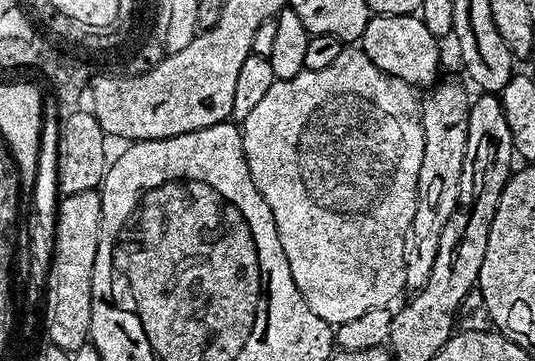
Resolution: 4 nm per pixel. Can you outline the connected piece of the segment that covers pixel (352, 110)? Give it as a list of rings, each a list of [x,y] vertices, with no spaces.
[[[345,47],[342,55],[338,55],[338,59],[334,59],[334,63],[330,63],[330,67],[325,67],[322,71],[305,69],[303,73],[294,75],[294,79],[276,80],[242,123],[246,163],[262,199],[266,199],[270,207],[270,215],[274,215],[278,239],[282,239],[282,251],[286,251],[286,263],[290,263],[290,275],[294,275],[294,283],[306,299],[310,311],[314,311],[318,319],[330,326],[350,323],[350,319],[358,319],[358,315],[363,315],[366,311],[391,306],[391,301],[400,292],[405,292],[404,252],[408,246],[408,235],[412,231],[414,203],[418,195],[418,170],[422,168],[424,150],[424,132],[420,122],[421,102],[418,97],[416,101],[416,93],[413,86],[402,79],[391,77],[377,67],[364,54],[363,48]]]

